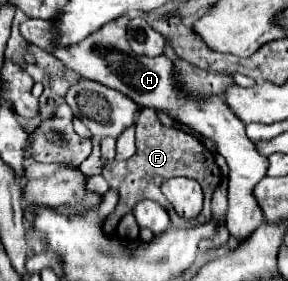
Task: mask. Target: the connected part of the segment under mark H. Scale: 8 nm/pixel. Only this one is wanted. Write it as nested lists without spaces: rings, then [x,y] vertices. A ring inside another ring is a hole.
[[[119,16],[113,22],[101,26],[99,30],[91,32],[85,40],[71,46],[61,46],[55,40],[55,28],[49,20],[25,20],[19,30],[23,38],[29,44],[35,44],[43,48],[45,52],[59,58],[67,68],[75,70],[87,80],[101,82],[109,88],[119,90],[121,94],[129,96],[139,106],[155,108],[161,112],[167,112],[169,116],[181,120],[183,124],[197,130],[201,136],[213,140],[217,144],[217,152],[227,160],[229,166],[229,210],[227,210],[227,228],[231,234],[247,238],[253,234],[263,222],[263,210],[259,208],[253,188],[267,176],[267,156],[259,154],[255,144],[245,134],[245,124],[229,110],[225,102],[219,98],[209,100],[187,100],[175,86],[173,78],[173,62],[169,58],[137,58],[135,52],[131,52],[131,46],[127,42],[127,24],[129,16]]]

